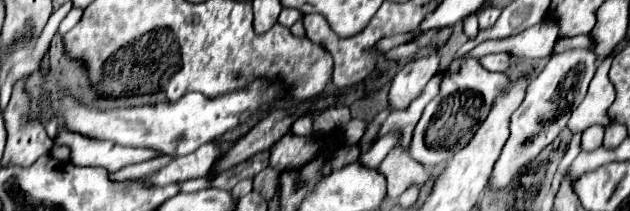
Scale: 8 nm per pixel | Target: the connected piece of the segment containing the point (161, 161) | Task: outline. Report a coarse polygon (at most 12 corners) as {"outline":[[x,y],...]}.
{"outline":[[169,155],[123,167],[110,181],[135,179],[170,163]]}

